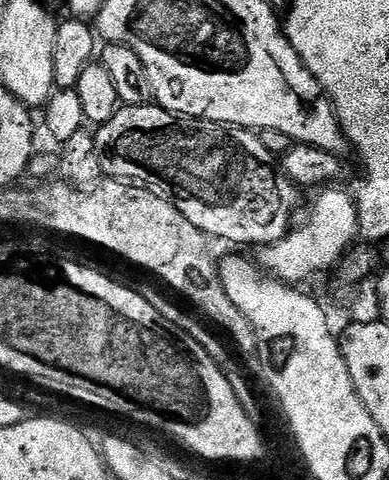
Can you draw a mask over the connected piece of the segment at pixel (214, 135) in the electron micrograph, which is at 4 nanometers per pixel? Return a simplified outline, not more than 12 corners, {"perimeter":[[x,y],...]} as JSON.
{"perimeter":[[118,107],[106,177],[189,228],[279,242],[299,189],[256,131]]}

